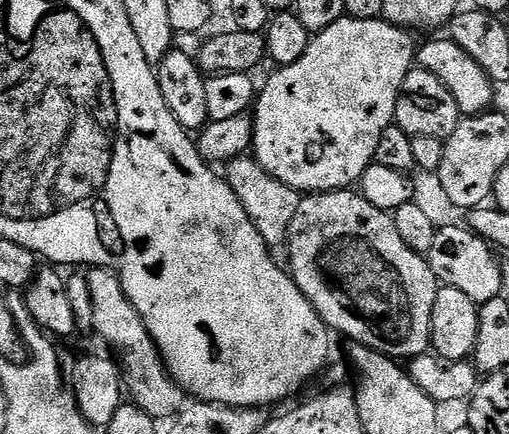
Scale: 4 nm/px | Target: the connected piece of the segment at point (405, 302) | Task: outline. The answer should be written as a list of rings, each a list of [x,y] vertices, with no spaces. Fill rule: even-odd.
[[[351,188],[303,196],[300,200],[300,206],[297,208],[297,214],[293,217],[293,222],[289,224],[285,241],[286,248],[287,258],[291,261],[289,273],[292,280],[297,284],[297,288],[301,288],[301,292],[307,295],[309,304],[313,304],[313,308],[321,316],[324,324],[327,325],[328,331],[334,332],[336,335],[338,335],[337,333],[344,334],[345,337],[351,338],[347,340],[350,340],[352,343],[367,346],[371,350],[377,351],[378,354],[386,354],[387,357],[396,360],[410,360],[416,358],[418,354],[428,353],[431,344],[433,300],[437,300],[437,292],[441,284],[433,276],[431,266],[427,262],[426,257],[413,252],[413,248],[409,248],[405,244],[405,240],[401,240],[400,234],[397,233],[397,224],[394,217],[388,211],[381,208],[373,208],[373,204],[369,204],[369,200],[365,200],[362,193],[356,192]]]

